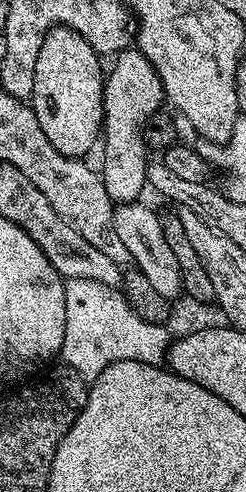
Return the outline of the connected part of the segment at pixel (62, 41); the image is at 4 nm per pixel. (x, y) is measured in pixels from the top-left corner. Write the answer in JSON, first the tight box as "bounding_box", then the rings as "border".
{"bounding_box":[29,27,104,159],"border":[[[53,27],[40,45],[40,57],[36,57],[36,77],[32,81],[29,104],[44,129],[44,137],[60,149],[64,157],[82,159],[96,148],[103,134],[102,89],[104,82],[103,60],[98,52],[70,27]]]}

